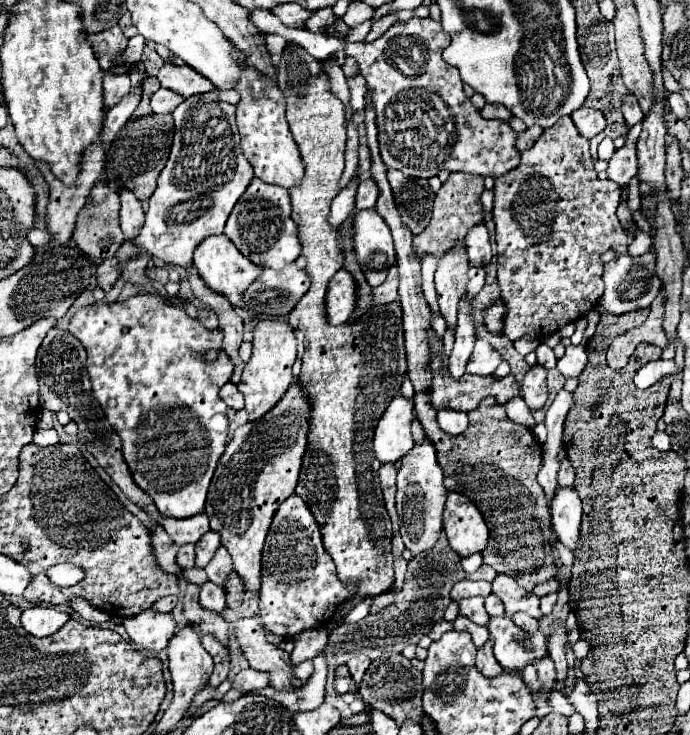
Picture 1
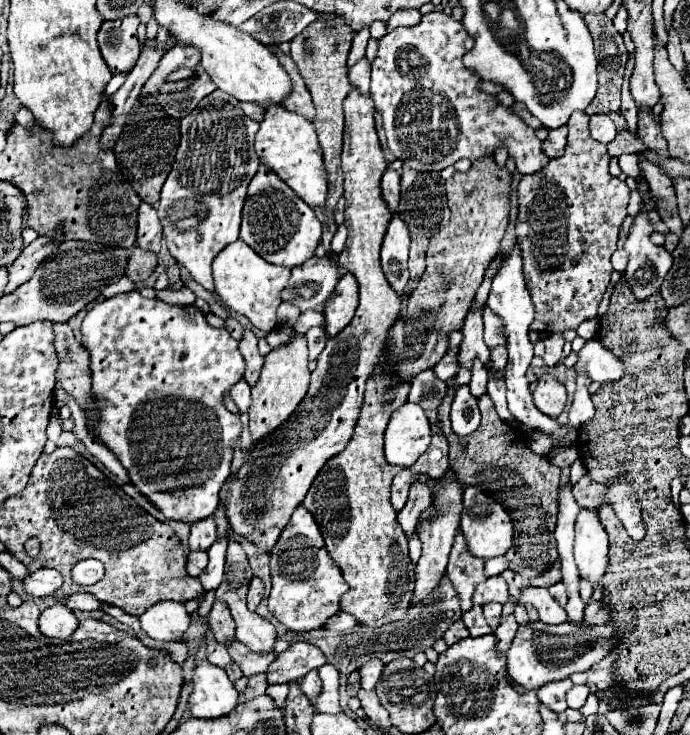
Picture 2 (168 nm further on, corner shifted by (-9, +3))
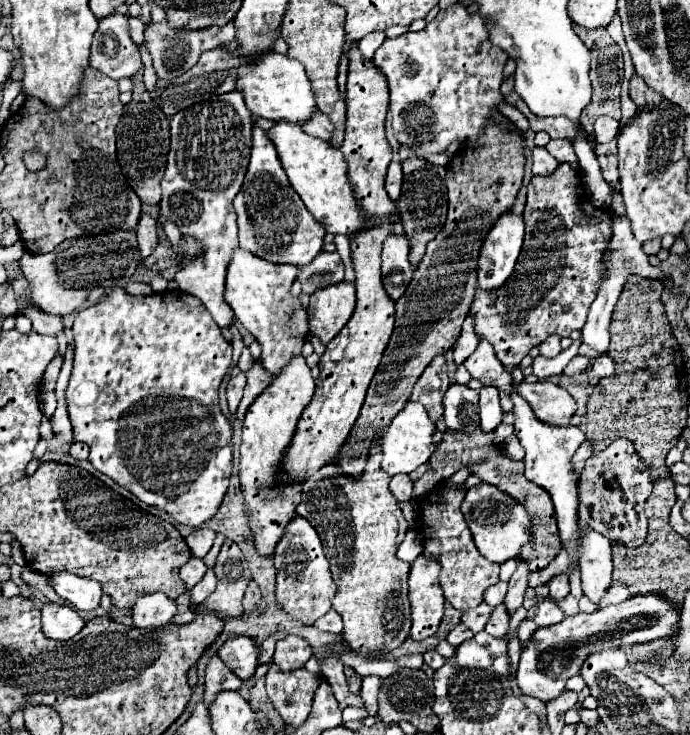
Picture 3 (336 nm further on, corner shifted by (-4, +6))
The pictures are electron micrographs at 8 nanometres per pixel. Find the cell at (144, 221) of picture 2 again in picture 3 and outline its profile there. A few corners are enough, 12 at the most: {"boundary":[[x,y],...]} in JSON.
{"boundary":[[142,214],[136,234],[142,258],[158,246],[158,226]]}

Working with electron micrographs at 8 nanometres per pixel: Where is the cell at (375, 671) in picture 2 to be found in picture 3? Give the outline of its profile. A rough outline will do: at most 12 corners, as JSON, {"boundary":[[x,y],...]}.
{"boundary":[[378,676],[362,682],[362,700],[370,716],[378,714]]}

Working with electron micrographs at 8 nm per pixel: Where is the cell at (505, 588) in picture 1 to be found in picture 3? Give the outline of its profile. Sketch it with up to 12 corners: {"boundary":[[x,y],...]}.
{"boundary":[[542,600],[527,611],[538,626],[562,622],[556,602]]}

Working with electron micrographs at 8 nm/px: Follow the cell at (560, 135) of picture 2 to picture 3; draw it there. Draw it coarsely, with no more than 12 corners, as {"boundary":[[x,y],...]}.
{"boundary":[[550,140],[546,150],[560,162],[576,164],[576,152],[568,140]]}

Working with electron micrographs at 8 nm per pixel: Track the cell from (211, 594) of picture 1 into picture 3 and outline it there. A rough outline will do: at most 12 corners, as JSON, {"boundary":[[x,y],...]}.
{"boundary":[[230,638],[222,662],[240,678],[256,672],[258,646],[254,640]]}

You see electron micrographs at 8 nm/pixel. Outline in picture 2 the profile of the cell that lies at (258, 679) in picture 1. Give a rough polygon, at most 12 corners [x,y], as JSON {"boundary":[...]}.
{"boundary":[[295,641],[275,657],[265,675],[269,683],[299,681],[325,665],[319,647]]}

